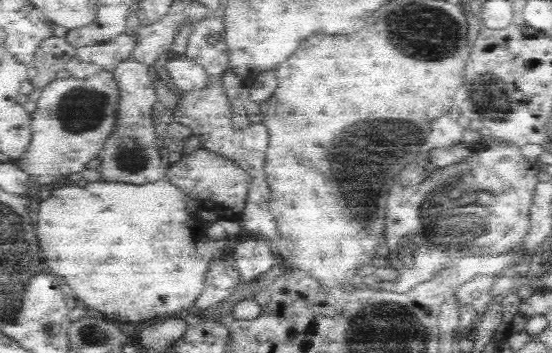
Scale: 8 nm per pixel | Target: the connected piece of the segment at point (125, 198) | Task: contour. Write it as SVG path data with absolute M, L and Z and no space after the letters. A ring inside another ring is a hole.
M165 174L161 176L161 180L157 182L149 182L141 185L129 184L125 182L91 182L89 186L81 188L81 186L63 186L63 188L55 188L51 191L51 196L47 200L43 200L39 204L39 214L37 214L37 242L39 242L39 248L43 252L43 258L49 266L49 270L57 276L63 276L65 282L71 286L75 298L79 302L83 302L87 308L91 310L97 310L101 314L105 314L105 318L109 320L121 320L123 322L143 322L143 320L149 320L149 318L157 318L157 316L173 316L175 312L179 312L177 315L183 315L183 311L193 311L193 304L197 300L204 288L205 272L209 270L209 262L215 258L215 256L223 256L228 253L232 244L223 239L212 239L207 235L197 232L195 236L195 230L197 228L193 224L193 218L189 216L187 212L187 205L185 204L186 195L178 187L175 186Z

